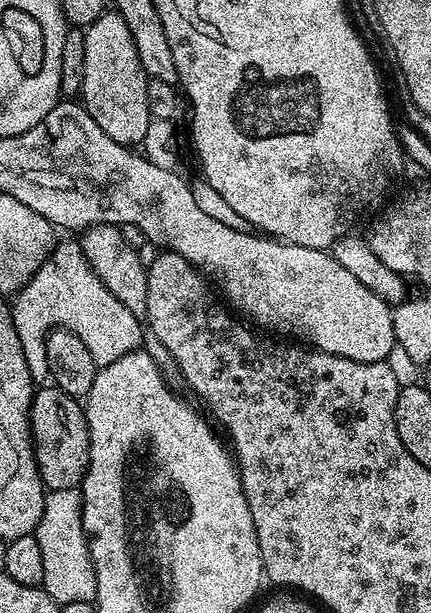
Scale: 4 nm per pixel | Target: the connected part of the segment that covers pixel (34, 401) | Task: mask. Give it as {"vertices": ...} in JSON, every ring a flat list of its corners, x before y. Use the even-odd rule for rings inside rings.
{"vertices":[[48,386,40,387,31,397,31,443,35,446,35,461,44,489,56,492,79,488,82,485,87,467,89,466,89,430,87,429,87,414,84,405,76,397,65,394,61,389]]}

